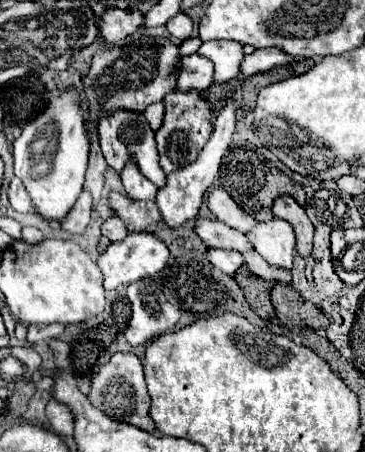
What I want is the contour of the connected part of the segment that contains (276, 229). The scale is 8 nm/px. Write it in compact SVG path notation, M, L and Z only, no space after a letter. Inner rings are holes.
M272 218L268 222L258 222L250 232L246 232L246 238L268 264L292 268L296 242L292 226L284 220Z

